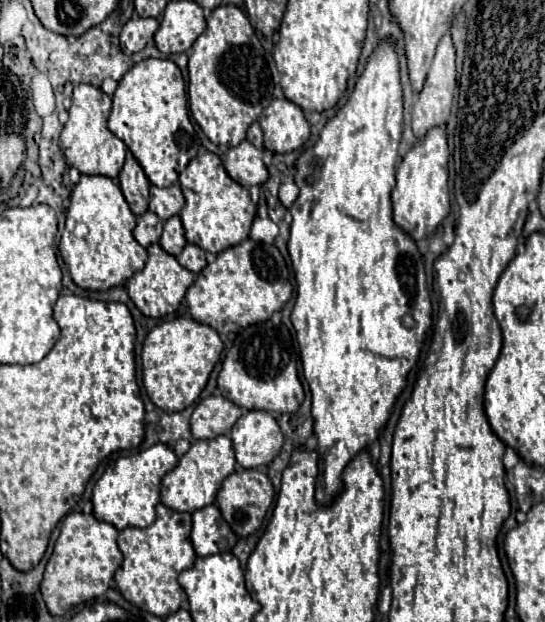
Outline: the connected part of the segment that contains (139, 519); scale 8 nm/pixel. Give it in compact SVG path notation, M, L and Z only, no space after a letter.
M157 443L137 455L117 459L113 465L105 469L101 479L95 483L91 497L95 517L99 521L115 525L119 531L127 527L139 527L139 529L149 527L155 521L155 507L159 503L161 479L175 465L177 465L175 453L163 443Z

